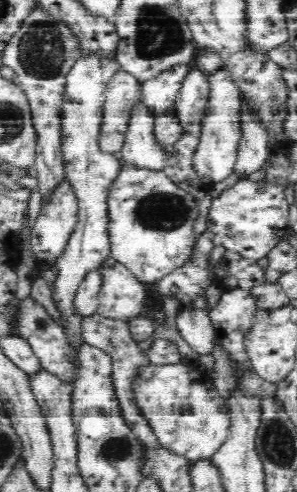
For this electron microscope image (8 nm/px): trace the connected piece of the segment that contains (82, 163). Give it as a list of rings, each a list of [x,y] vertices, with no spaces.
[[[82,56],[72,67],[70,73],[66,77],[66,85],[62,95],[62,113],[59,114],[59,125],[62,129],[61,136],[61,152],[64,160],[64,169],[66,172],[66,181],[70,184],[78,201],[78,223],[74,229],[73,236],[70,237],[64,255],[58,259],[58,279],[52,287],[52,300],[56,303],[58,311],[61,313],[62,327],[69,339],[73,342],[74,348],[78,349],[78,345],[82,343],[82,327],[81,319],[77,313],[73,311],[73,299],[78,284],[88,275],[98,269],[102,262],[111,255],[111,243],[109,242],[109,194],[114,181],[117,181],[118,175],[123,168],[120,153],[106,153],[102,151],[100,145],[100,135],[103,123],[103,105],[105,104],[105,90],[120,69],[115,58],[108,60],[100,60],[96,56]]]

